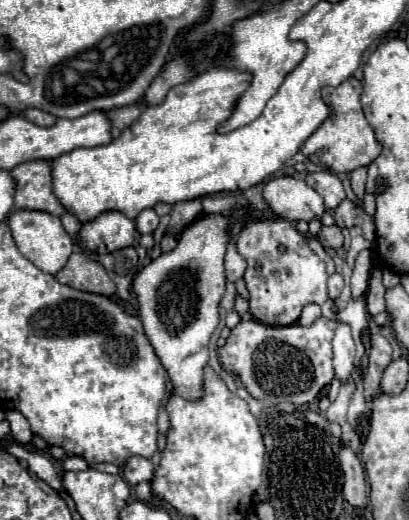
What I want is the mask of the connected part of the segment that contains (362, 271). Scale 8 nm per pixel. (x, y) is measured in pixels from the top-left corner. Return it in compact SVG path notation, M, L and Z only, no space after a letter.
M362 250L356 258L354 274L352 274L352 298L358 300L366 294L368 290L368 280L370 280L370 270L372 270L372 256L370 250Z

